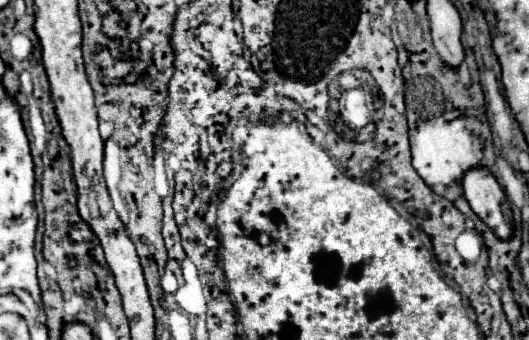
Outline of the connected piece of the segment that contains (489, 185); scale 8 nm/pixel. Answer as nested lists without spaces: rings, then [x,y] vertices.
[[[483,165],[471,167],[463,175],[463,191],[465,199],[469,201],[471,209],[481,217],[481,221],[485,221],[497,237],[509,239],[513,215],[507,205],[505,191],[497,183],[493,173]]]

